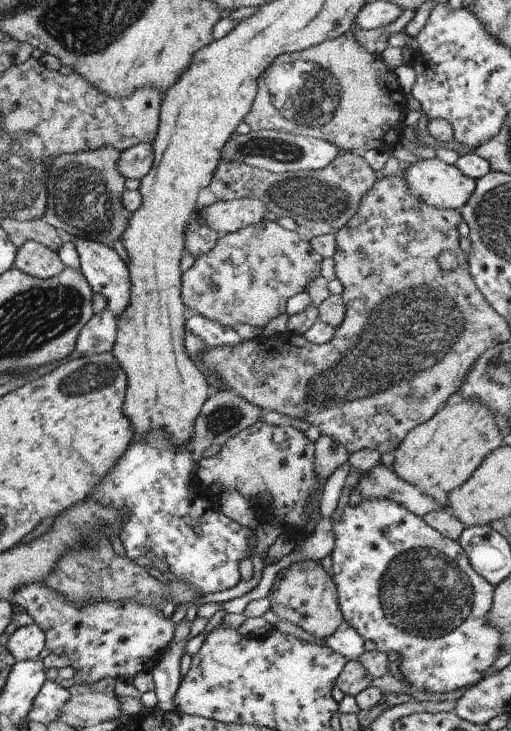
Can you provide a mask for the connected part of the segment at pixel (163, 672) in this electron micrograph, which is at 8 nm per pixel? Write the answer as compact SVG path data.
M189 642L171 643L150 667L154 693L157 697L155 708L159 708L163 712L175 709L173 696L182 679L179 674L179 660L189 648L191 648Z

